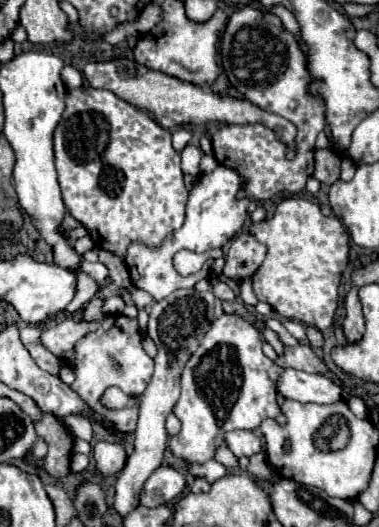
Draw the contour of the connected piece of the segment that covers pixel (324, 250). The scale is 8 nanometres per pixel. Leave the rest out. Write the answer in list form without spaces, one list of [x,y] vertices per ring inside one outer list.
[[[286,198],[270,220],[256,222],[250,232],[268,246],[266,260],[256,270],[254,282],[262,282],[262,302],[268,302],[282,318],[326,330],[338,306],[338,286],[350,258],[350,236],[336,216],[324,216],[320,206],[304,198]]]

